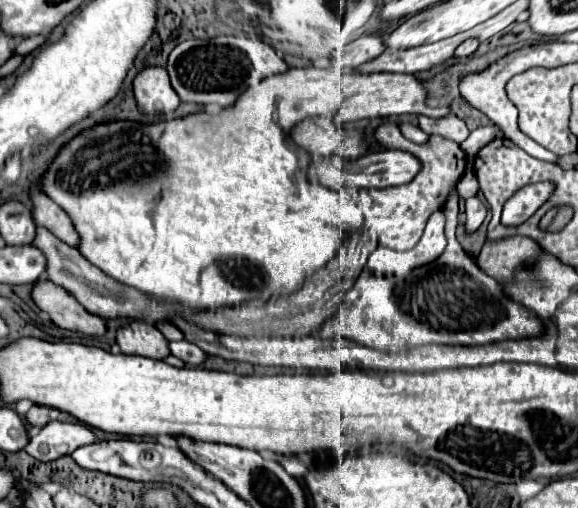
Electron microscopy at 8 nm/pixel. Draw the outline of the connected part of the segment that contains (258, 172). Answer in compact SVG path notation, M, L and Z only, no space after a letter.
M290 68L278 76L270 76L256 84L254 88L246 88L246 92L230 106L222 108L220 112L212 114L206 110L186 114L182 118L174 120L164 120L156 124L140 124L132 120L116 120L116 122L104 122L96 124L88 130L82 130L76 134L70 142L66 142L56 158L50 162L46 172L40 176L40 184L46 196L50 196L72 220L74 230L80 236L78 250L80 254L98 266L104 274L116 278L118 282L124 282L128 286L134 286L146 294L152 294L156 298L168 298L176 300L188 308L196 310L206 310L206 308L222 308L222 306L236 306L246 300L256 300L264 296L280 296L280 294L290 294L292 290L298 290L306 276L310 276L314 270L322 268L340 248L340 242L348 236L350 230L364 228L364 218L358 206L352 202L352 198L346 192L336 192L326 186L320 186L316 182L310 182L304 174L306 166L310 164L308 154L296 146L288 132L296 122L308 116L334 116L338 122L352 122L352 120L362 120L362 118L376 118L376 116L400 116L400 114L422 114L426 108L426 90L424 86L412 76L412 74L392 74L392 72L372 72L372 74L362 74L362 72L350 72L344 74L342 82L342 106L338 98L338 88L340 88L340 72L334 68Z

